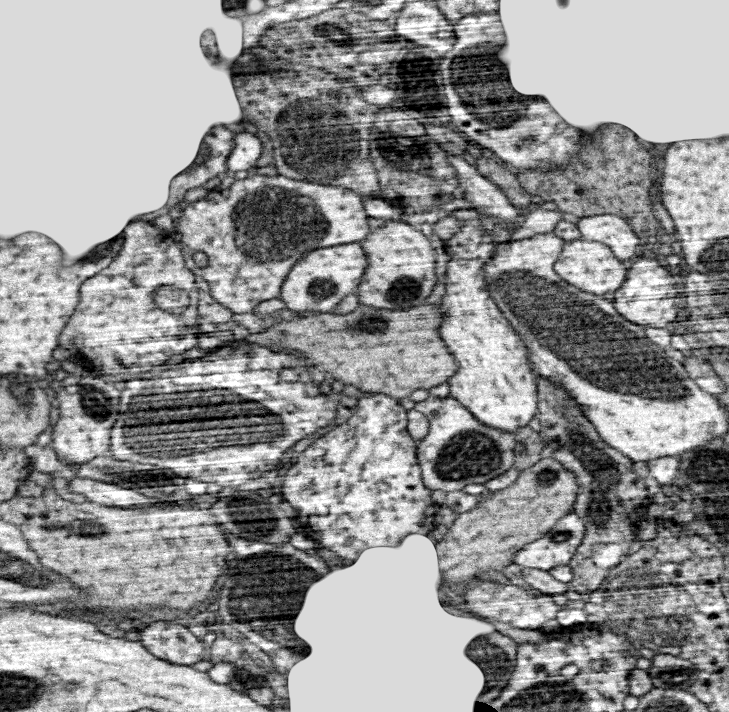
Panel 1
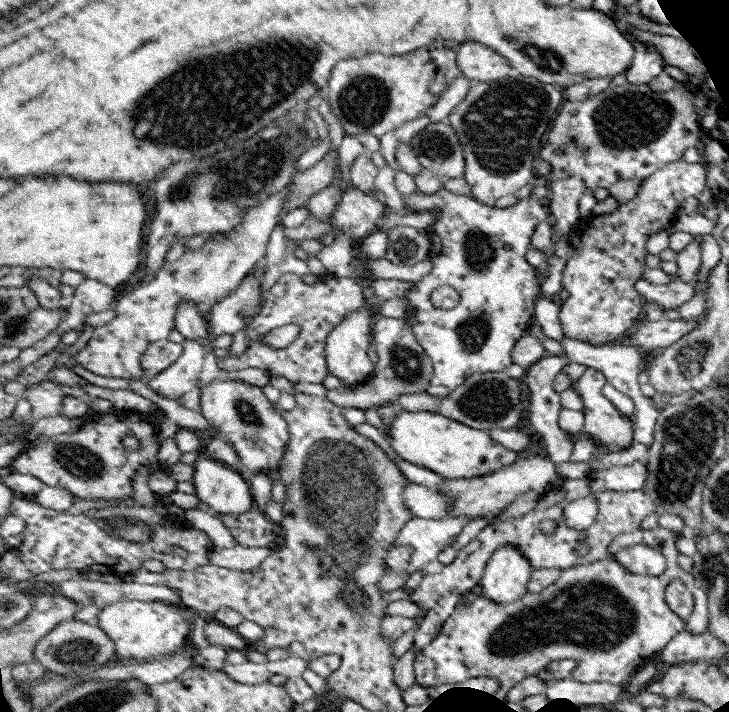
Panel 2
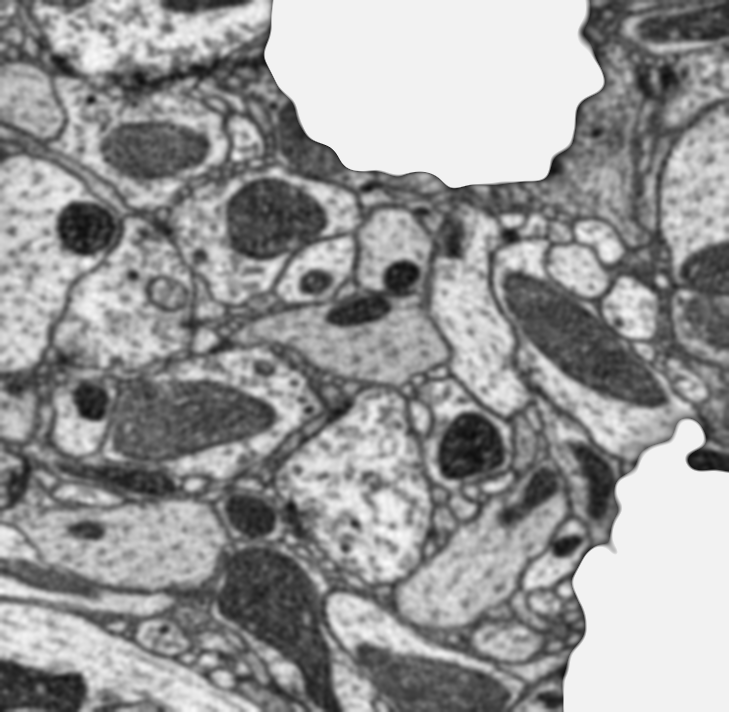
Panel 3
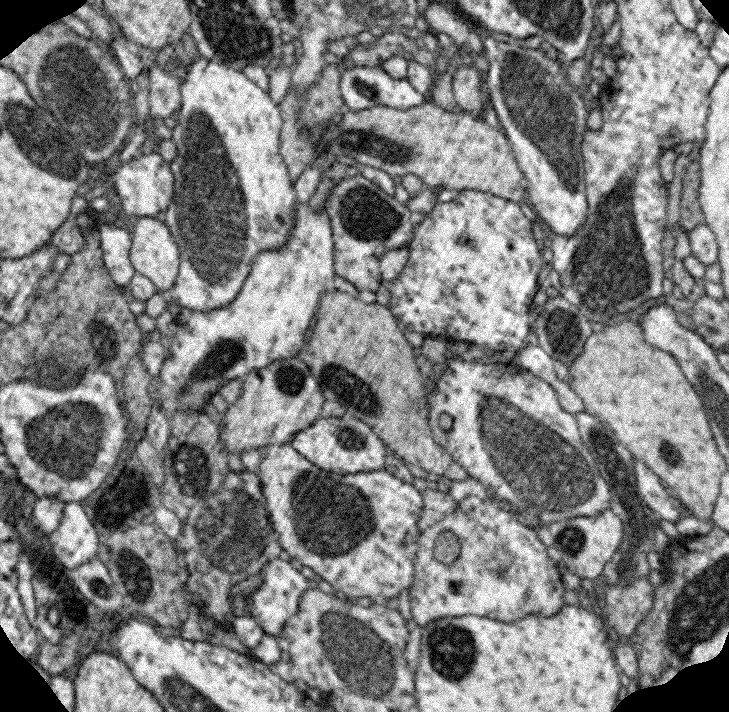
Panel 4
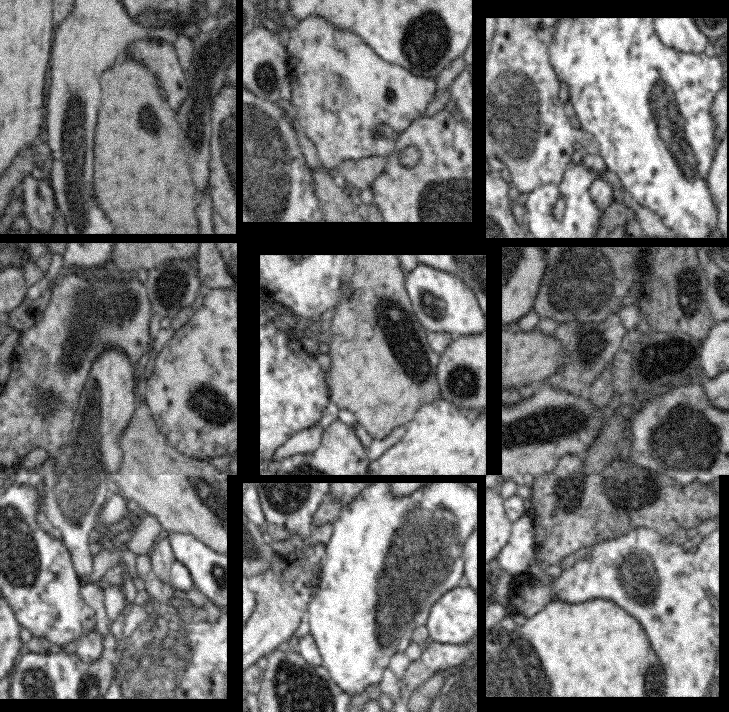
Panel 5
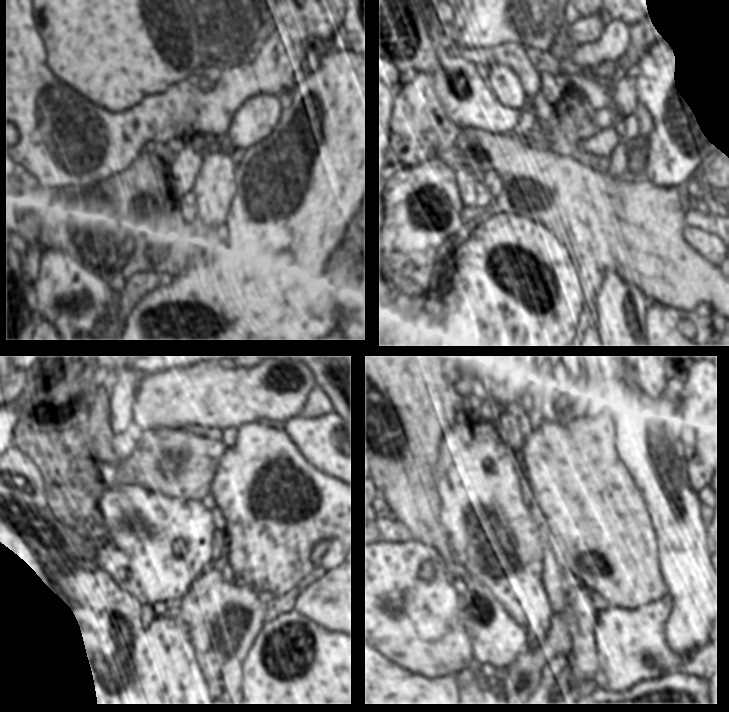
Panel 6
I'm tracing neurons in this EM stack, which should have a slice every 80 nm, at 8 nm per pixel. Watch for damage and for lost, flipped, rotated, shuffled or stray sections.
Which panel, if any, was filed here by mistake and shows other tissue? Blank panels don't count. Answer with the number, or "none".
2

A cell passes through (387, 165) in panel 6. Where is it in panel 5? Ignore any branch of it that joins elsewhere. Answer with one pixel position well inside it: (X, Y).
(160, 662)

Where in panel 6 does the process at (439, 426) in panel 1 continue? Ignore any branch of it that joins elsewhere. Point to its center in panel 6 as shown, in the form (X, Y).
(423, 205)

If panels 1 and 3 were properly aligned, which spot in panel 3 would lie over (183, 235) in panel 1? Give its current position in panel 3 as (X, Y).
(183, 229)

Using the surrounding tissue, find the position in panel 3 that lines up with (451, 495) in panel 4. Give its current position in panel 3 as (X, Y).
(202, 328)

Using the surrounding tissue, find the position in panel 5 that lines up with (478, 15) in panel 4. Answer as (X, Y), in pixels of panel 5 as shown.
(79, 581)

